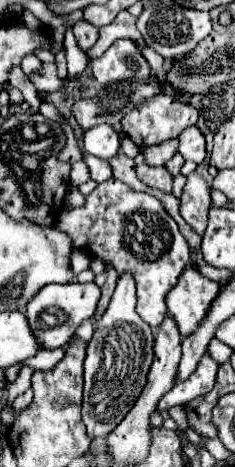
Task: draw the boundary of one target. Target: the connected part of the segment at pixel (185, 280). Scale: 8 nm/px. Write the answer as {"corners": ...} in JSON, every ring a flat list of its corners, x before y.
{"corners":[[193,266,179,276,177,286,167,294,167,308,183,336,191,336,199,328,219,290,217,282,203,278]]}

